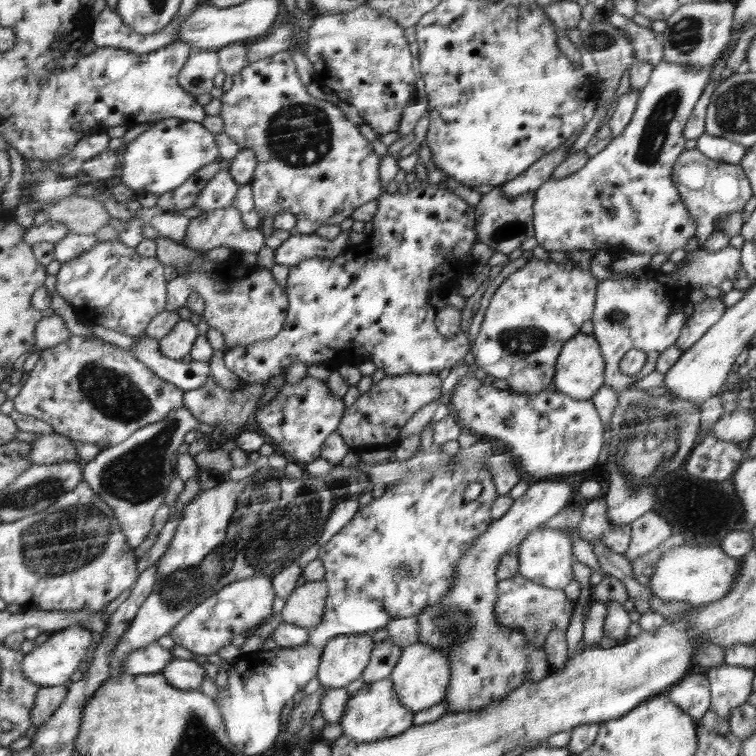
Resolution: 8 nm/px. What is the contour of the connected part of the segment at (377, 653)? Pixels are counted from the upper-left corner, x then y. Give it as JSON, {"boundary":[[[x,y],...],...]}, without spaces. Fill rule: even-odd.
{"boundary":[[[390,637],[376,643],[371,653],[371,662],[363,670],[365,684],[389,677],[402,654],[402,649],[394,644]]]}

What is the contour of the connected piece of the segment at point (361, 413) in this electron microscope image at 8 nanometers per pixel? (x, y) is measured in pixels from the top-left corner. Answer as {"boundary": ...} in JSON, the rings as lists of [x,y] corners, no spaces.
{"boundary":[[[404,374],[400,377],[384,376],[380,382],[373,384],[368,392],[358,396],[358,400],[346,408],[337,429],[348,447],[357,450],[374,448],[397,442],[396,428],[400,430],[410,416],[422,406],[440,398],[442,380],[440,375]]]}

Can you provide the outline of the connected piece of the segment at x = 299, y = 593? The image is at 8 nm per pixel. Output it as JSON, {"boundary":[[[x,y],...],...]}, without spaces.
{"boundary":[[[325,580],[306,581],[289,595],[280,612],[283,622],[309,630],[323,621],[330,591]]]}

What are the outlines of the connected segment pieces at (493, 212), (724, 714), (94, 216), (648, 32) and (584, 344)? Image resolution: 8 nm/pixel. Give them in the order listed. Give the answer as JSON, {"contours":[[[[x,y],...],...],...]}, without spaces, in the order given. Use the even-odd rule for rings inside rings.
{"contours":[[[[502,185],[486,192],[480,202],[474,207],[476,213],[476,237],[480,238],[480,250],[476,250],[476,258],[480,264],[488,264],[490,257],[495,252],[509,255],[514,252],[526,238],[534,236],[533,215],[535,191],[529,190],[516,197],[506,197],[502,193]]],[[[742,666],[709,668],[707,672],[711,696],[711,708],[718,718],[728,721],[734,708],[747,702],[752,694],[755,671]]],[[[72,196],[58,200],[56,204],[45,204],[48,220],[66,223],[76,234],[94,235],[100,228],[110,224],[111,215],[100,200],[92,197]]],[[[618,14],[604,15],[609,23],[624,30],[634,43],[634,61],[650,61],[654,68],[664,59],[664,41],[662,33],[655,33],[652,29],[636,25],[630,17]]],[[[576,334],[568,341],[564,354],[560,354],[560,374],[556,374],[554,389],[576,400],[595,397],[601,387],[606,385],[606,363],[599,348],[599,340],[594,335]]]]}

